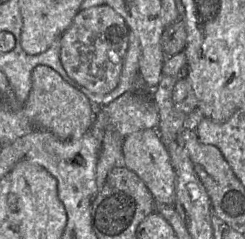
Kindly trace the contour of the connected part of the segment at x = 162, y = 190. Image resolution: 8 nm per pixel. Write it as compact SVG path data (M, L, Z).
M145 129L134 132L124 138L122 159L125 167L133 171L145 183L155 203L174 205L175 172L171 158L157 129Z

